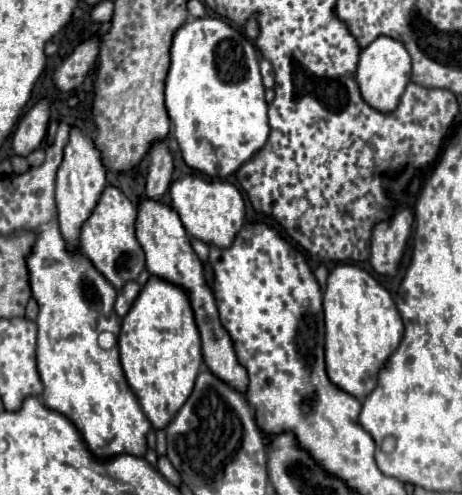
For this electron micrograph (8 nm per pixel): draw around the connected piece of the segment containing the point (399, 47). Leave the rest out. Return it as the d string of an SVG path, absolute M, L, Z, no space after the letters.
M378 37L360 53L356 79L362 91L362 99L380 113L392 113L398 107L398 101L410 81L410 71L412 67L410 67L410 55L406 47L400 41L394 41L390 37Z

